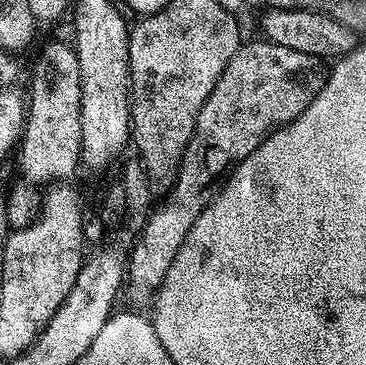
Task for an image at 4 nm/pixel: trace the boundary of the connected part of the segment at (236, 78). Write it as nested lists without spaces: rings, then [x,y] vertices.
[[[243,42],[224,73],[220,73],[208,101],[200,109],[174,188],[166,192],[159,207],[157,204],[151,210],[144,229],[134,240],[125,277],[128,291],[130,287],[134,295],[153,296],[157,292],[168,265],[172,265],[180,245],[184,245],[184,237],[188,237],[188,229],[196,225],[196,217],[218,196],[230,172],[274,131],[300,117],[326,83],[328,71],[323,60],[296,53],[296,49],[284,49],[284,45],[257,42]]]

